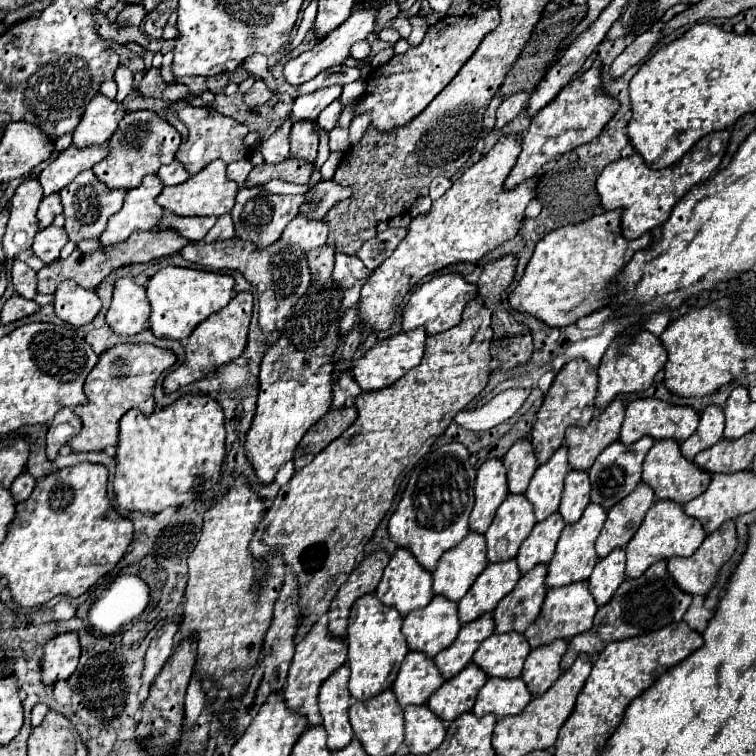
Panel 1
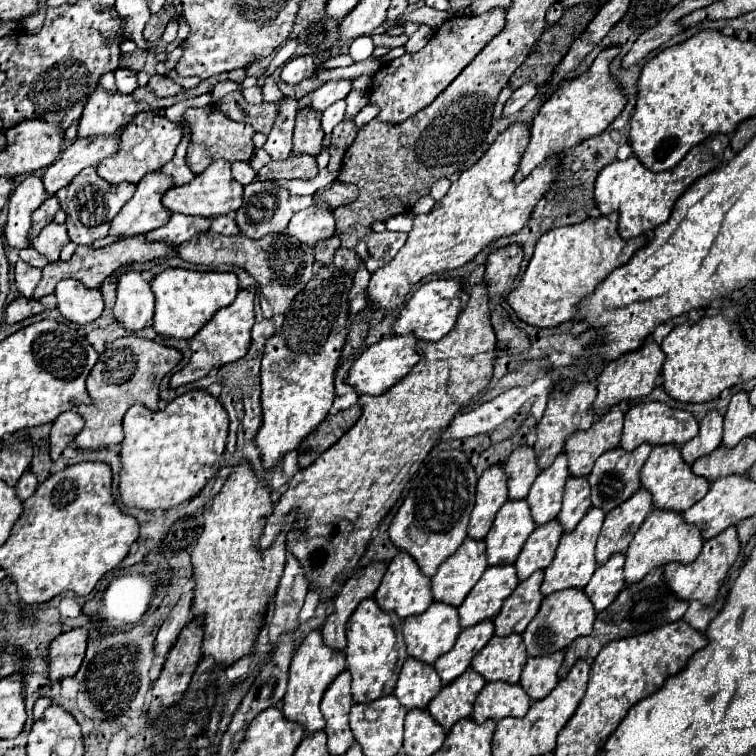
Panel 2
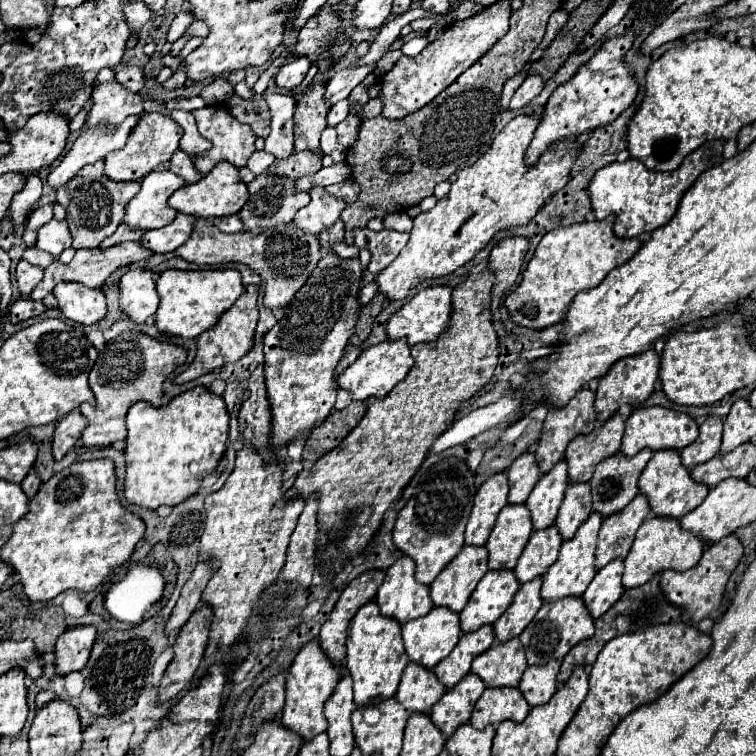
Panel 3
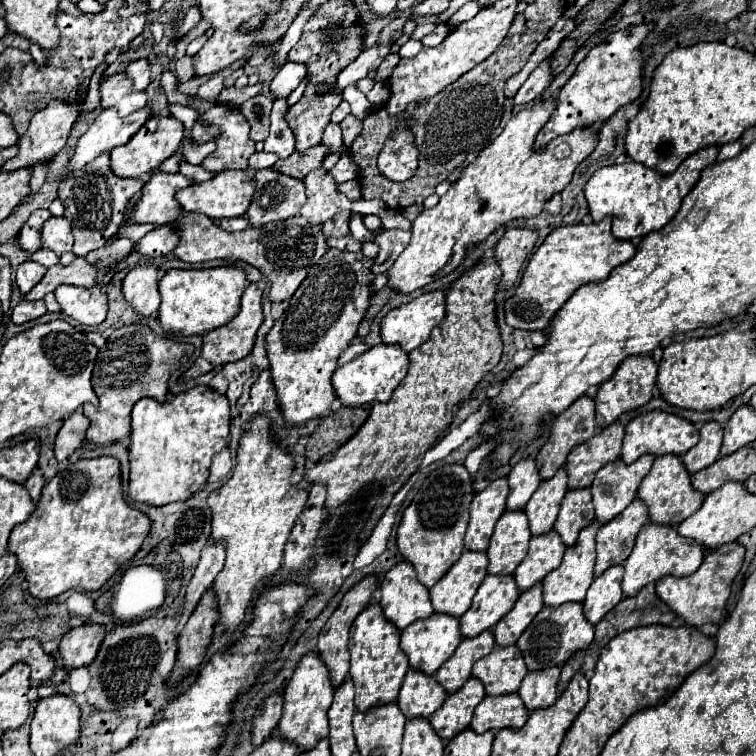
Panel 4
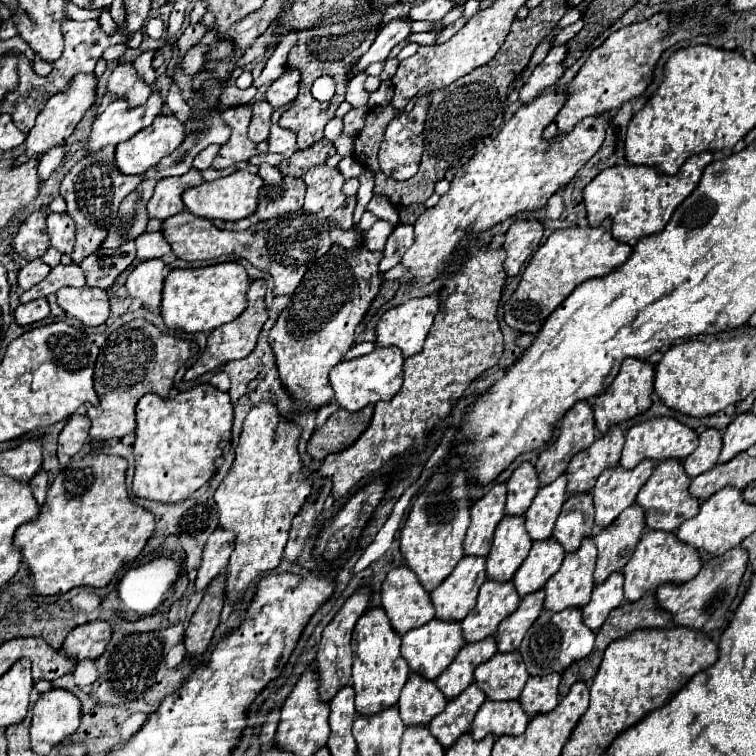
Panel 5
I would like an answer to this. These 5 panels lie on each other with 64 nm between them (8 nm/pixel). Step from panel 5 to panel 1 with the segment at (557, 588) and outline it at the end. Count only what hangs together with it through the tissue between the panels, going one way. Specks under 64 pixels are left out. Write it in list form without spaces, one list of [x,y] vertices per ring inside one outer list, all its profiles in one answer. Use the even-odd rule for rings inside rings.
[[[590,502],[578,522],[564,526],[562,536],[556,544],[554,558],[548,564],[548,576],[546,576],[546,586],[548,588],[566,586],[566,584],[572,584],[572,582],[578,582],[578,580],[586,580],[590,576],[590,572],[592,572],[592,568],[598,560],[596,550],[594,550],[594,542],[596,542],[596,538],[602,530],[604,522],[606,522],[606,510],[600,504]]]

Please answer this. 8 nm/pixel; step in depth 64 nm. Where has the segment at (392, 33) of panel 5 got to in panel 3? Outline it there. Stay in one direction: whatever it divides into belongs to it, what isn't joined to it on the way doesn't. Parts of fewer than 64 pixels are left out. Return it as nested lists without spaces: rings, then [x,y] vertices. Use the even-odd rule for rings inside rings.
[[[350,66],[350,68],[338,72],[332,80],[326,82],[324,102],[326,104],[336,104],[340,100],[346,100],[348,94],[352,92],[352,88],[356,88],[364,80],[366,74],[370,74],[370,66],[362,66],[362,68]]]

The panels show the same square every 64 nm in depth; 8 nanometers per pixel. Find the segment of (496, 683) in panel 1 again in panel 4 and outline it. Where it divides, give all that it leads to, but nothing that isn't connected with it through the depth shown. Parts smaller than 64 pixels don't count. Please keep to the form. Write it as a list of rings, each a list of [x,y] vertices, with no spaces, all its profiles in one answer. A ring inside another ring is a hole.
[[[500,694],[500,696],[484,696],[484,700],[476,706],[470,728],[474,732],[500,730],[504,726],[522,728],[528,718],[528,710],[518,694]]]

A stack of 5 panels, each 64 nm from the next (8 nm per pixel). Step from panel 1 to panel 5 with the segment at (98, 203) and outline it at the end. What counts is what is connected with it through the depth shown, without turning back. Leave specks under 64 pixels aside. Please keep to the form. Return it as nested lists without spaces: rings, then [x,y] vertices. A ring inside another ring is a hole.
[[[114,146],[112,148],[104,148],[102,152],[96,152],[96,156],[92,156],[92,160],[80,160],[62,180],[60,184],[60,196],[66,200],[68,208],[68,216],[76,222],[76,246],[72,256],[74,264],[80,264],[88,254],[96,252],[102,242],[106,240],[116,216],[118,216],[118,208],[124,202],[124,198],[136,190],[136,186],[140,184],[140,176],[124,176],[118,172],[116,164],[114,164]]]

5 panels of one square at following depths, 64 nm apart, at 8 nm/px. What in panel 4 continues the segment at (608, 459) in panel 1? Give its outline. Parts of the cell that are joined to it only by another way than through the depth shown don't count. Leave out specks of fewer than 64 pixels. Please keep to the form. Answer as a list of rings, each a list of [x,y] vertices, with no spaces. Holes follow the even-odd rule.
[[[644,454],[634,464],[614,460],[596,472],[590,490],[596,508],[596,520],[600,524],[610,522],[636,498],[638,484],[648,474],[654,458],[656,456],[652,454]]]

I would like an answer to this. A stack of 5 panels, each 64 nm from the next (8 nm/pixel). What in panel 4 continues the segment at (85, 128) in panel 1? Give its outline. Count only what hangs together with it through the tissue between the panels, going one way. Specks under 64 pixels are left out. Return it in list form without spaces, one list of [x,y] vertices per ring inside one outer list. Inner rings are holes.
[[[120,72],[108,76],[100,84],[100,106],[102,110],[114,108],[118,116],[128,116],[146,106],[146,92],[136,90],[132,82]]]

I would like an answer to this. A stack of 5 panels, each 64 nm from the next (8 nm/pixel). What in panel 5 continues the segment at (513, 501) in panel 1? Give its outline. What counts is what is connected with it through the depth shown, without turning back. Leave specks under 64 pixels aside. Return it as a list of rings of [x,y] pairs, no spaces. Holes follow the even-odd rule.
[[[504,516],[494,532],[490,554],[486,556],[486,572],[490,580],[506,582],[512,580],[528,556],[532,538],[526,532],[524,516]]]

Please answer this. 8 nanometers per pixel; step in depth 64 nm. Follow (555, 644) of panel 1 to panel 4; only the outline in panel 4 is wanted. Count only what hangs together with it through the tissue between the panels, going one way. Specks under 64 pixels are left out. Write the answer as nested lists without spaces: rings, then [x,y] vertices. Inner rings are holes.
[[[550,666],[548,670],[528,672],[524,676],[518,694],[530,712],[554,704],[554,700],[558,698],[558,694],[556,694],[558,678],[560,678],[558,666]]]

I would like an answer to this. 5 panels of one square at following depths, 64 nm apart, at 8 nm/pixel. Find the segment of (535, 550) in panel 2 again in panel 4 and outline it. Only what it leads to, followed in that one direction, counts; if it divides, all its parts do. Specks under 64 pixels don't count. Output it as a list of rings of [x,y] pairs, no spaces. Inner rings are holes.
[[[550,530],[540,536],[532,536],[528,554],[514,572],[518,588],[526,590],[532,584],[540,582],[550,570],[556,568],[556,564],[560,564],[564,550],[566,544],[560,540],[556,530]]]

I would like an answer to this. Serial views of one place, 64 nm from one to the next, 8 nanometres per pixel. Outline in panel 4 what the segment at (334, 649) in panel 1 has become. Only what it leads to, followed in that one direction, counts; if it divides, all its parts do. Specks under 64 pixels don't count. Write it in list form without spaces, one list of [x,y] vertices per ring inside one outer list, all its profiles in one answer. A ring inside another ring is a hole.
[[[308,652],[306,656],[300,658],[286,690],[284,690],[284,712],[278,724],[278,732],[280,736],[296,742],[302,750],[314,748],[316,740],[324,738],[328,734],[328,718],[326,712],[332,704],[332,696],[334,696],[334,684],[330,680],[330,672],[328,666],[324,664],[324,660],[320,658],[318,652]]]

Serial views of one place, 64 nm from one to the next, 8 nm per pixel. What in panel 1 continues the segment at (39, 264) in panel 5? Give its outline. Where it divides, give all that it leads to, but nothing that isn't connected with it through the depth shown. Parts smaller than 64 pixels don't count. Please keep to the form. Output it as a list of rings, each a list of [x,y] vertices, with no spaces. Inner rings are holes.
[[[18,258],[12,264],[12,274],[10,280],[18,292],[18,296],[32,300],[36,296],[36,274],[32,268],[28,268],[24,262],[20,262]]]

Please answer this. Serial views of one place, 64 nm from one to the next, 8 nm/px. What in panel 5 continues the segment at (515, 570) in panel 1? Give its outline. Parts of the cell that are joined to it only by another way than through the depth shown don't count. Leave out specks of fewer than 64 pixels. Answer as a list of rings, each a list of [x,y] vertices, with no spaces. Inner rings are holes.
[[[486,580],[478,592],[474,610],[462,620],[466,642],[478,642],[484,636],[494,636],[498,624],[510,616],[520,604],[520,594],[514,582]]]

